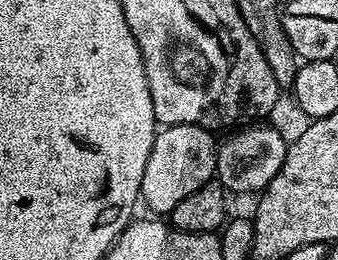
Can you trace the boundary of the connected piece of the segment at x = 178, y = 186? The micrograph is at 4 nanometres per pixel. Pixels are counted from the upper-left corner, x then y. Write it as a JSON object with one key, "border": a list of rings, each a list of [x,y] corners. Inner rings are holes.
{"border":[[[167,126],[158,129],[155,140],[151,144],[151,156],[147,156],[147,168],[143,172],[141,181],[140,201],[145,202],[154,210],[152,213],[157,216],[172,215],[175,204],[191,196],[195,188],[203,188],[203,184],[214,181],[217,172],[217,149],[218,139],[210,131],[201,126]]]}

